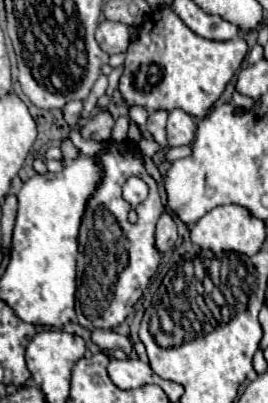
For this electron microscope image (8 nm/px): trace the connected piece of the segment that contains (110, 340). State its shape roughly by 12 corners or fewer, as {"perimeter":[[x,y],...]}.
{"perimeter":[[91,330],[91,342],[103,352],[121,348],[131,354],[127,336],[113,330]]}

